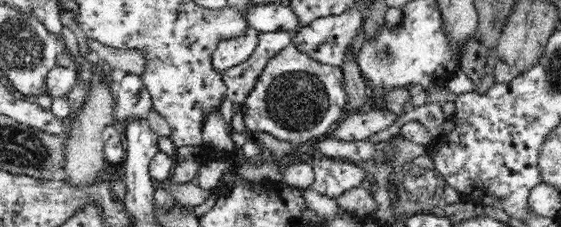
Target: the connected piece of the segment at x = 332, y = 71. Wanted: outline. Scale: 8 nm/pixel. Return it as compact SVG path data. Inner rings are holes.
M292 44L286 46L268 60L267 68L241 104L245 134L251 137L255 132L265 132L279 140L306 145L329 135L346 115L344 78L339 67L317 62Z

